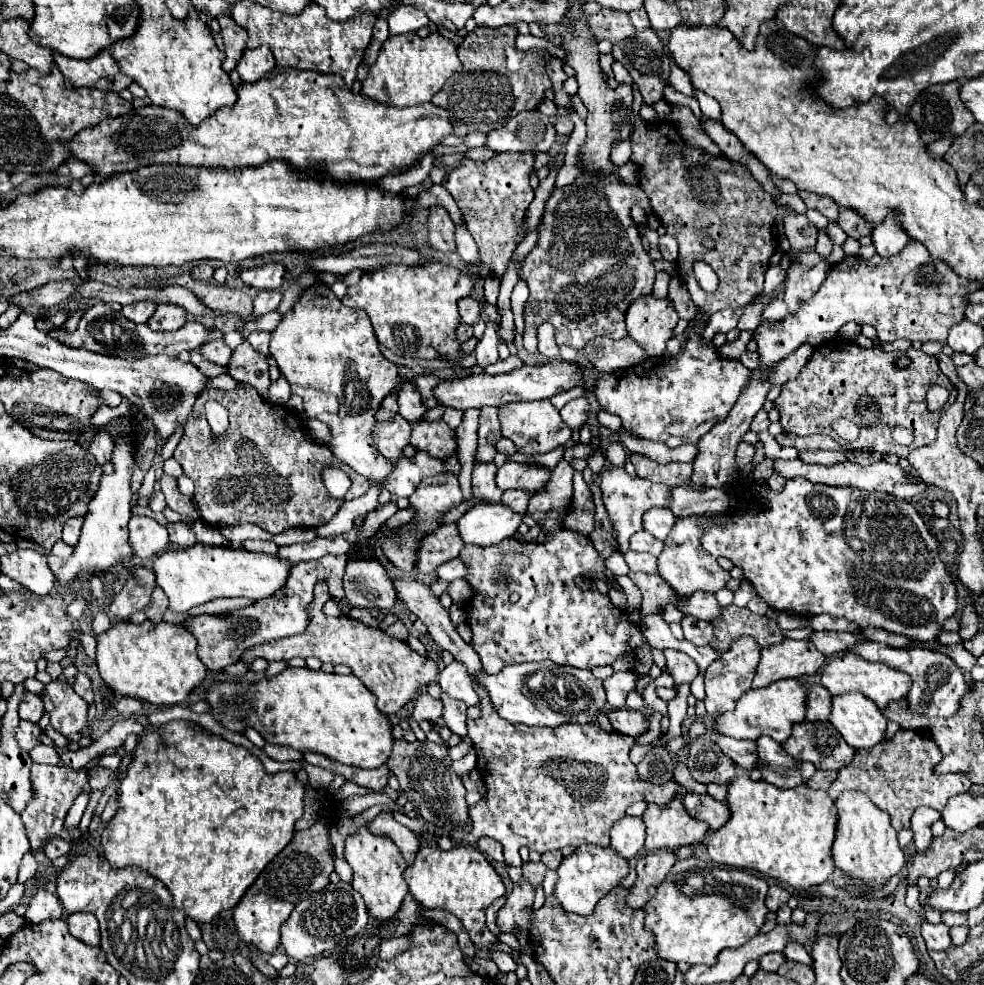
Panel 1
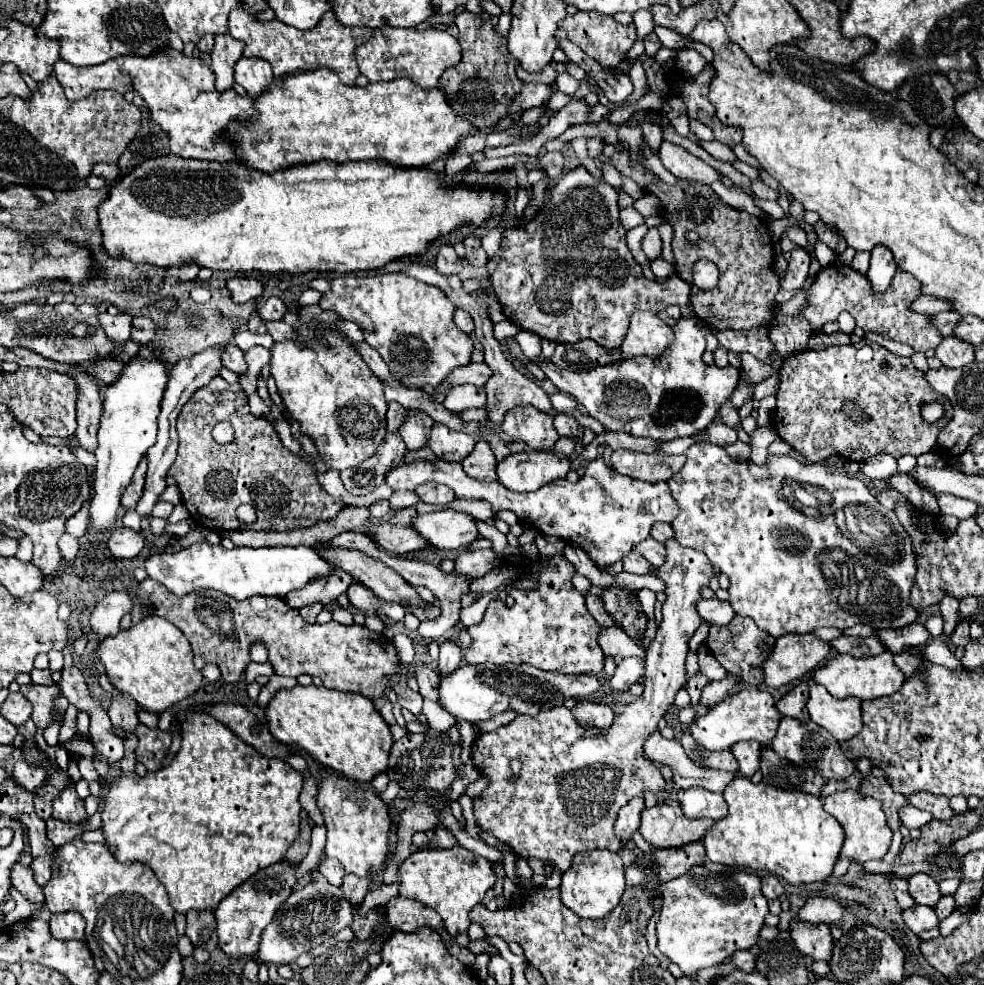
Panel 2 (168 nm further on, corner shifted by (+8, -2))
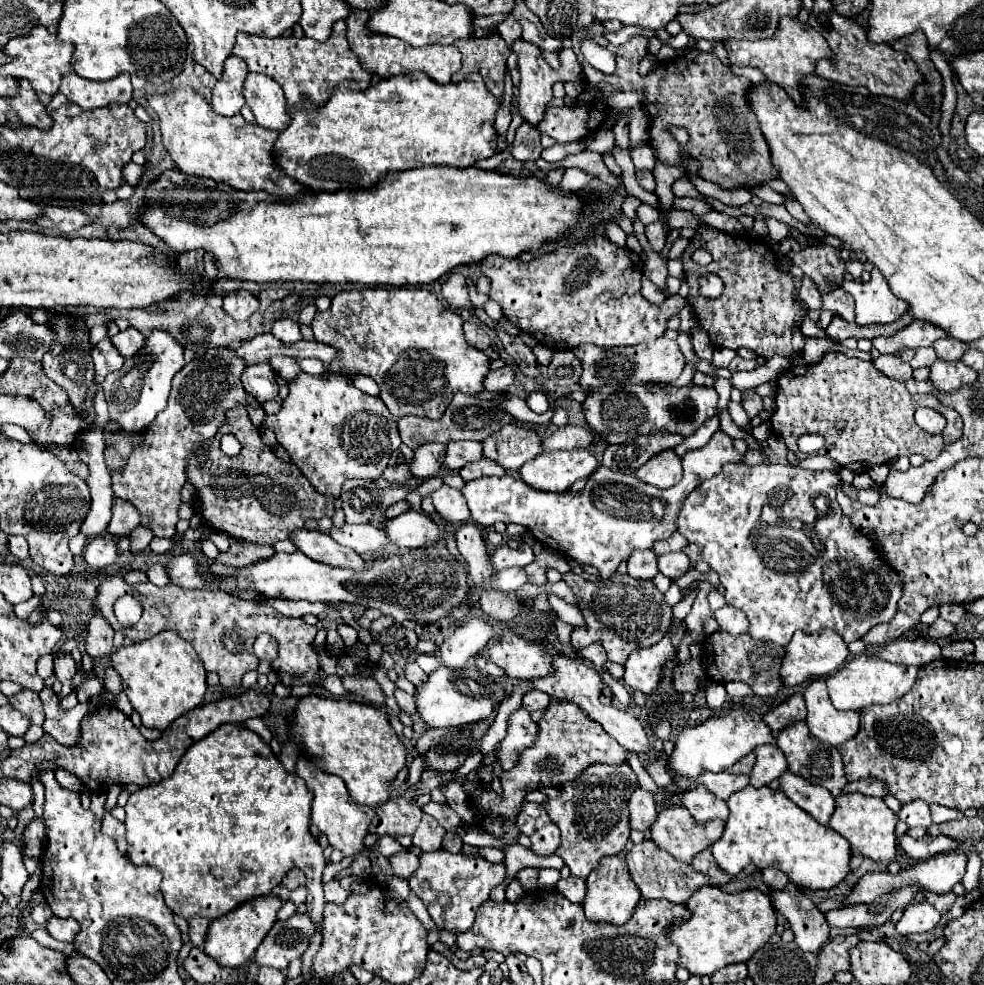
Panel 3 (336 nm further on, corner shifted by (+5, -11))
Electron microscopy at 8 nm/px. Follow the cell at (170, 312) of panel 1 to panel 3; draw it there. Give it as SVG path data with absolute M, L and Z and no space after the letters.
M135 327L119 331L115 337L111 337L111 341L113 341L113 345L117 345L117 349L121 351L123 357L133 357L133 353L137 353L139 349L145 347L145 337Z

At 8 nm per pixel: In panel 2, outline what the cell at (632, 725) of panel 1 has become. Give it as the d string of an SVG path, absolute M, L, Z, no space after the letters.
M588 698L578 700L576 708L572 708L572 716L584 728L596 728L596 730L608 730L614 720L614 712L610 710L610 706L596 704Z

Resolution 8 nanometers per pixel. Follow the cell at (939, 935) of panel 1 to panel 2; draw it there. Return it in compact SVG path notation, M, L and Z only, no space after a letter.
M912 906L908 910L902 912L902 918L906 922L906 926L914 932L914 934L920 934L922 930L930 930L934 926L938 926L938 918L936 918L936 912L934 908L930 906Z

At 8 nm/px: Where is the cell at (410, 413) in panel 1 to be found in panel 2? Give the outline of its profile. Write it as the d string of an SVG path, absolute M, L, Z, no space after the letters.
M412 410L406 418L406 422L400 428L400 436L406 444L408 450L418 450L426 446L426 436L430 436L430 428L432 428L432 420L428 414L420 412L420 410Z

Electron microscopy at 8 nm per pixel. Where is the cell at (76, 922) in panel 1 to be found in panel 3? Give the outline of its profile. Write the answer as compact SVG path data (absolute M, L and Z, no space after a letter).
M51 917L47 921L47 931L53 939L63 941L63 943L71 943L75 939L75 935L79 933L79 925L73 919L59 919L59 917Z

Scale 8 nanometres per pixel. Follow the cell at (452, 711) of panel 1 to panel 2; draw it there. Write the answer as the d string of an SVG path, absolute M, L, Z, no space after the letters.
M416 664L414 666L414 676L418 680L420 694L424 698L430 698L430 700L438 702L438 672L428 664Z

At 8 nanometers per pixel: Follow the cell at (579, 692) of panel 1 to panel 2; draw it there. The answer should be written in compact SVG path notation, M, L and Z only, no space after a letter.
M464 664L458 670L454 670L450 676L440 678L438 704L456 720L480 722L480 720L490 720L492 716L510 708L516 710L518 714L536 716L540 708L548 710L552 706L562 706L562 698L590 696L598 688L600 688L598 678L586 674L568 676L558 672L544 672L530 664L504 664L504 666Z

